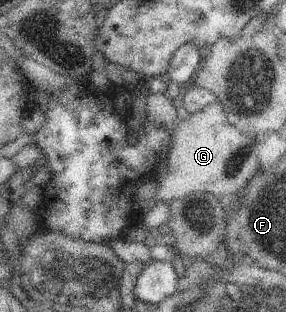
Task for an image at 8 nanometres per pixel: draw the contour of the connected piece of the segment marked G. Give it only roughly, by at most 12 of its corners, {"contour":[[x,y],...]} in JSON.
{"contour":[[219,102],[180,121],[158,191],[234,199],[262,166]]}

